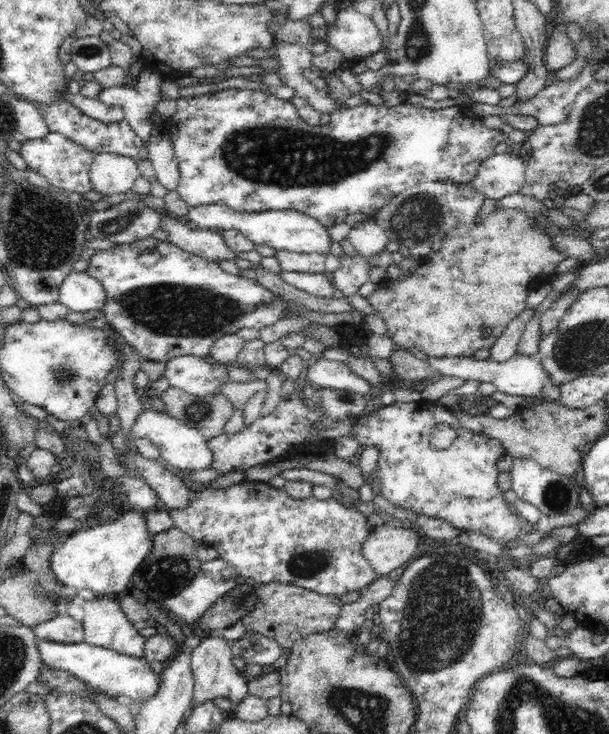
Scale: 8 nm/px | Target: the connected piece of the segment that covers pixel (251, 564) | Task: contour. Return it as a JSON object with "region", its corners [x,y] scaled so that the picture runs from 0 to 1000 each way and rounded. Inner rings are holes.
{"region":[[[394,657],[394,659],[384,659],[371,668],[351,668],[350,665],[338,665],[332,669],[315,670],[315,681],[312,681],[312,689],[299,692],[299,695],[273,693],[282,704],[282,713],[286,718],[294,719],[299,725],[314,730],[322,741],[337,741],[351,745],[356,749],[356,756],[361,762],[376,766],[384,770],[388,779],[392,782],[394,789],[415,787],[424,796],[433,794],[466,794],[491,798],[496,801],[509,802],[519,808],[529,808],[539,812],[558,812],[560,809],[581,805],[596,805],[606,796],[611,796],[619,789],[619,782],[611,775],[611,770],[604,767],[604,763],[598,760],[598,756],[591,753],[593,744],[601,738],[601,733],[612,723],[604,715],[604,704],[594,698],[588,698],[588,693],[578,691],[568,691],[562,685],[552,683],[552,680],[522,681],[512,676],[512,673],[499,681],[486,681],[476,678],[466,670],[466,666],[455,666],[443,662],[443,658],[437,657]]]}

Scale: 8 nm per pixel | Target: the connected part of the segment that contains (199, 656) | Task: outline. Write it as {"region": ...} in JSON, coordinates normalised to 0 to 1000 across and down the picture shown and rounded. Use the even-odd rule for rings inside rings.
{"region":[[[361,862],[332,865],[328,877],[314,891],[314,911],[319,922],[317,950],[310,959],[319,967],[332,956],[353,950],[374,950],[381,967],[407,948],[407,922],[381,906],[383,888],[376,873],[368,872]]]}

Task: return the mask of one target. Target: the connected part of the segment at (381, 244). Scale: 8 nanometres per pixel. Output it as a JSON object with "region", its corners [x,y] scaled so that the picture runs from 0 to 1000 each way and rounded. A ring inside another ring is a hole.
{"region":[[[611,296],[578,309],[571,324],[580,338],[601,351],[611,351],[627,341],[634,341],[634,332],[639,330],[631,313]]]}

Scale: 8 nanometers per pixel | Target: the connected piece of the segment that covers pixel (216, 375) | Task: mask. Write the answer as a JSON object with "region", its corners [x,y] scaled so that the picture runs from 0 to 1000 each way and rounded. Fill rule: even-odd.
{"region":[[[289,485],[273,493],[268,510],[281,527],[317,540],[355,540],[360,527],[376,520],[373,497],[346,496],[335,486]]]}

